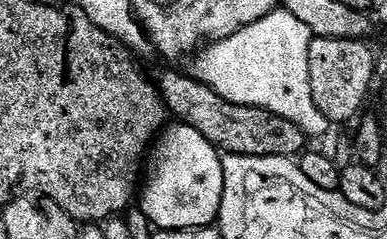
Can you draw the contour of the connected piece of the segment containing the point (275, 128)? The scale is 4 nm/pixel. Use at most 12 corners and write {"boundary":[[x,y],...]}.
{"boundary":[[157,77],[168,114],[224,154],[295,159],[289,119],[233,103],[198,77]]}

